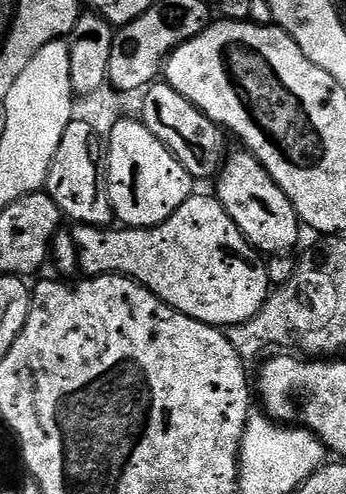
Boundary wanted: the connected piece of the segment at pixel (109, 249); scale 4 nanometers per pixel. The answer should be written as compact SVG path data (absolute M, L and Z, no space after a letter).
M193 195L185 203L181 203L181 207L177 207L177 211L173 216L160 225L156 225L153 229L133 229L130 227L100 227L98 225L81 225L76 224L73 229L75 238L76 255L78 257L78 268L86 274L87 277L102 277L105 273L119 273L122 277L131 277L134 281L141 285L147 286L149 292L157 295L169 307L173 307L178 313L189 315L193 319L197 319L206 325L214 325L216 327L230 327L240 325L249 319L253 319L261 311L261 307L268 299L269 290L272 288L270 279L267 277L267 266L264 258L259 250L254 249L247 240L244 239L241 230L235 226L233 219L223 209L223 204L220 203L214 196L199 197Z

